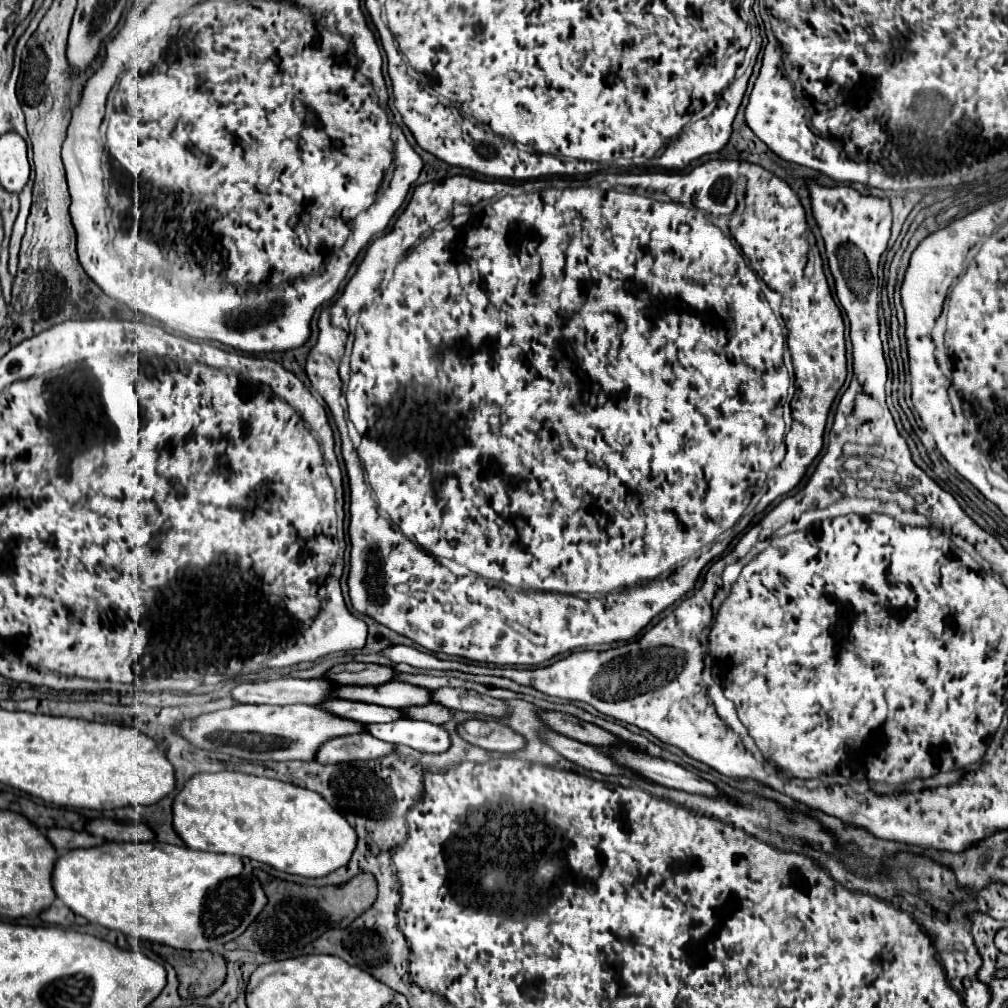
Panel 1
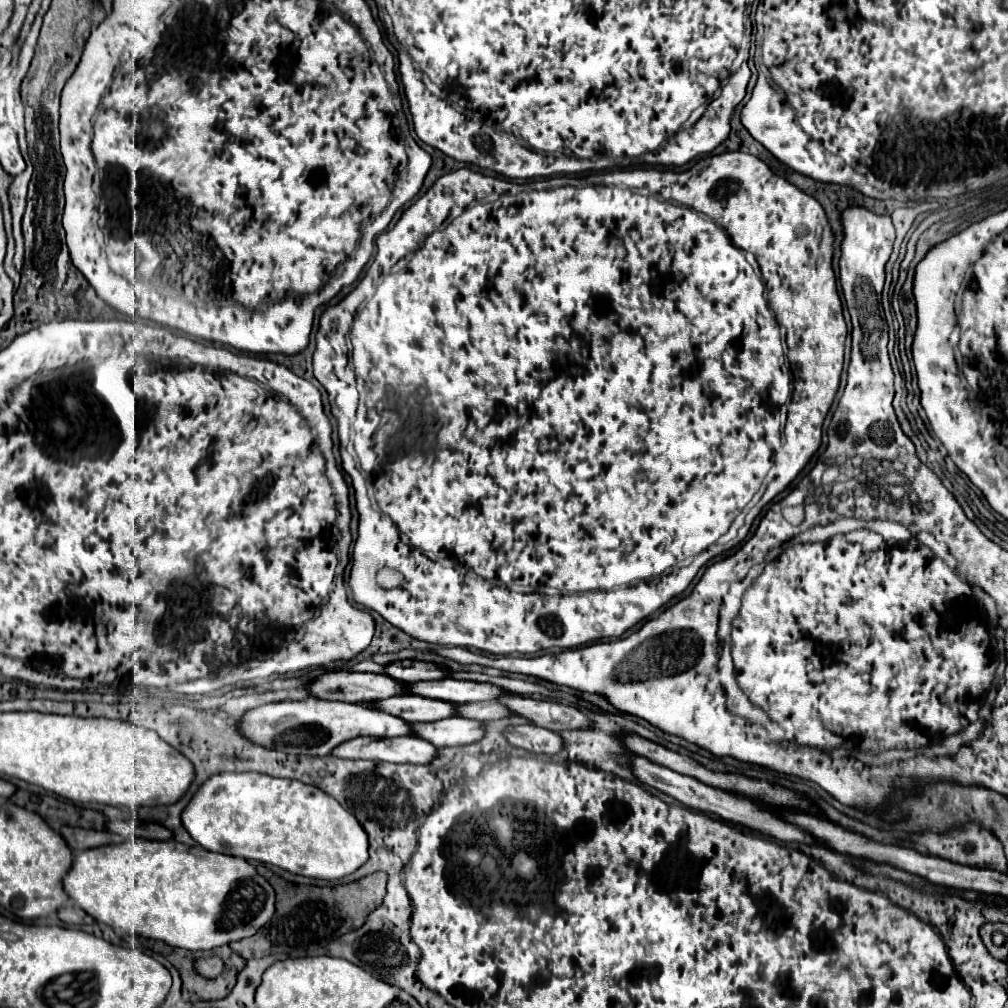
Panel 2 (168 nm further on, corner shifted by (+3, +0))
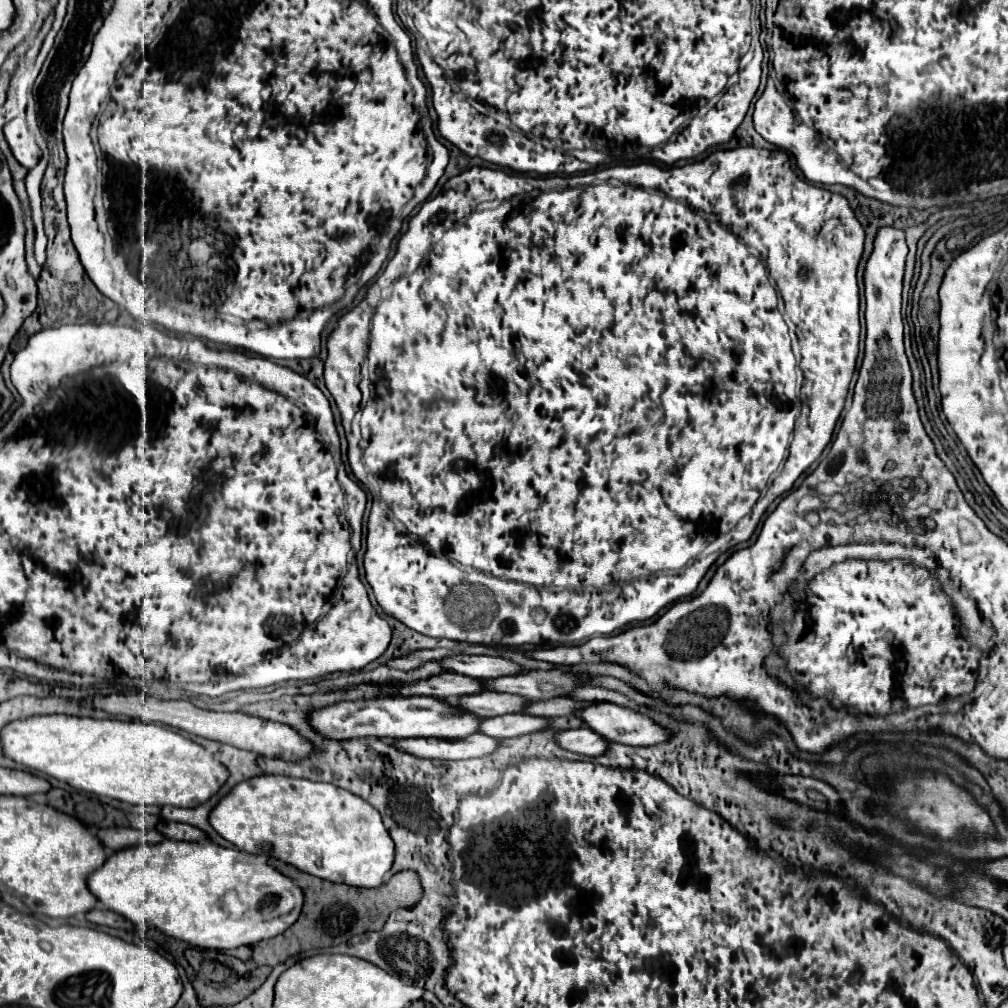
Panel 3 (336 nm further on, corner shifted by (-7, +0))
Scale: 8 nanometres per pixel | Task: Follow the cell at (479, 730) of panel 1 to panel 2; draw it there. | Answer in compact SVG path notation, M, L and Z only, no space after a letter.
M534 724L524 726L508 726L504 732L508 744L516 748L524 748L534 754L554 754L562 748L562 738L546 728L538 728Z

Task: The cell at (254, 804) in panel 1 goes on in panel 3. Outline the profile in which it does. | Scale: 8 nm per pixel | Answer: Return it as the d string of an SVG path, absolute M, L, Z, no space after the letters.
M256 776L236 786L224 796L210 814L214 830L248 854L276 856L302 872L330 882L342 882L356 888L378 888L384 884L394 862L394 840L382 824L380 812L360 796L326 782L312 782L288 776Z

